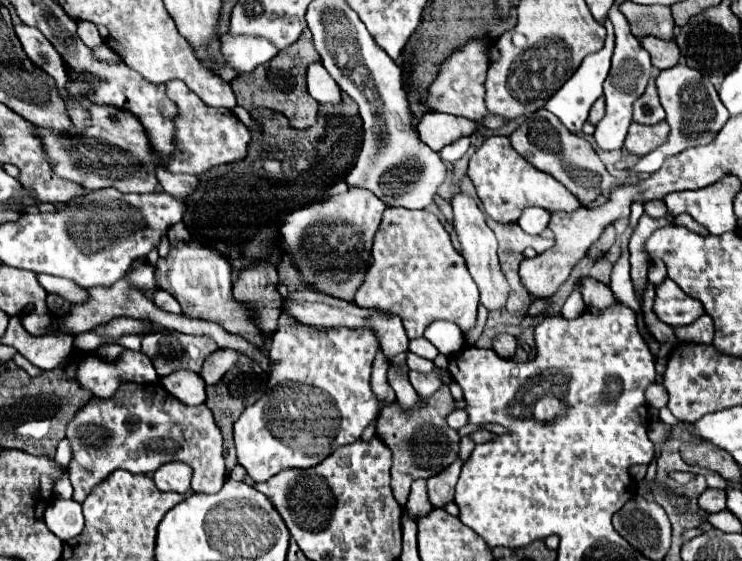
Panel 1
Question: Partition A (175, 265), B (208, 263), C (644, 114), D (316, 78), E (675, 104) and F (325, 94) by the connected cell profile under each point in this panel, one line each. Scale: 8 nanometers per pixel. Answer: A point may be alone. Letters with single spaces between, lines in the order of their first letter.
A B
C
D F
E

